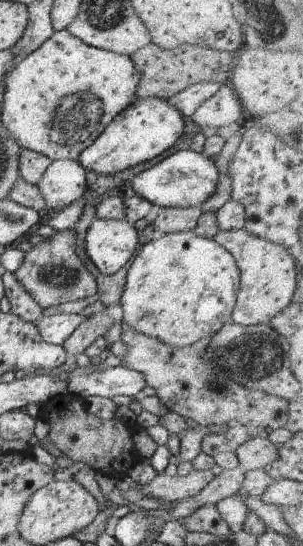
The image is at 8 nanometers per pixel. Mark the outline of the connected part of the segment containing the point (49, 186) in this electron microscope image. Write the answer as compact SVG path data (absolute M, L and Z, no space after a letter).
M54 160L37 187L47 209L65 209L83 198L88 171L77 160Z

